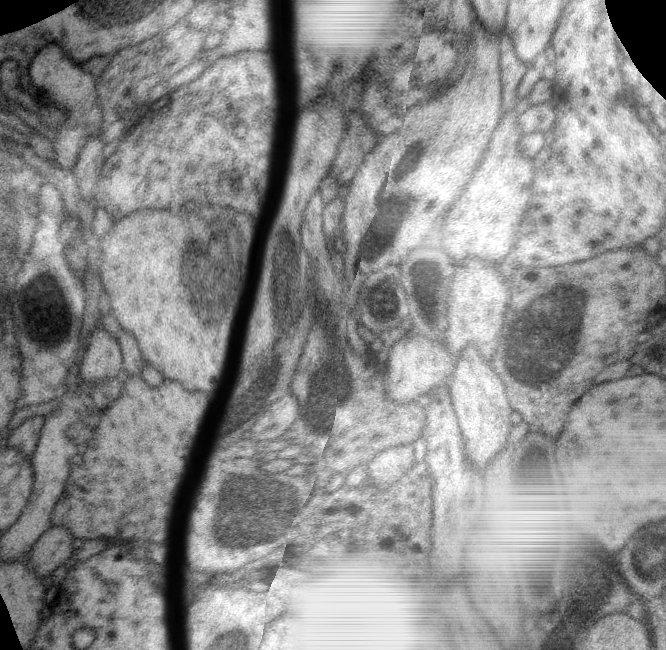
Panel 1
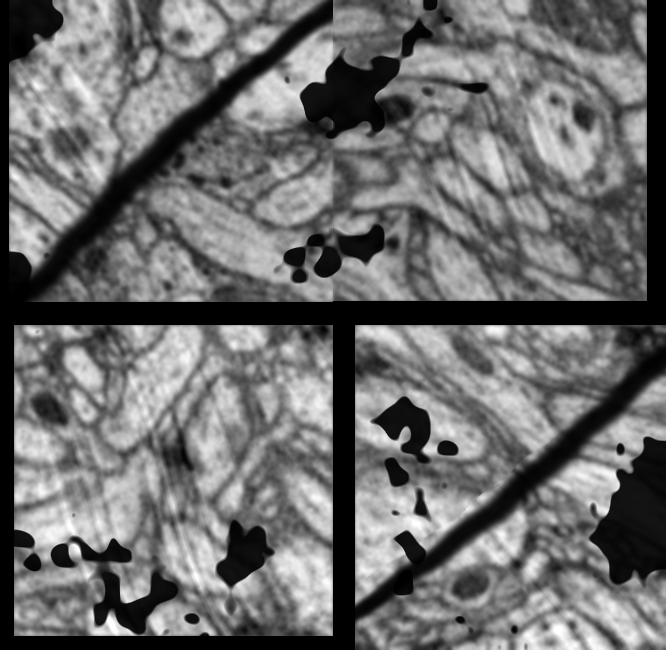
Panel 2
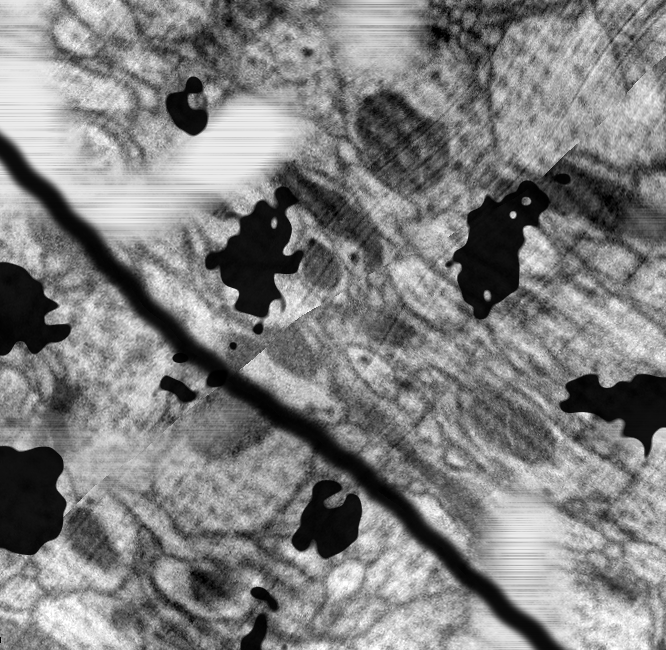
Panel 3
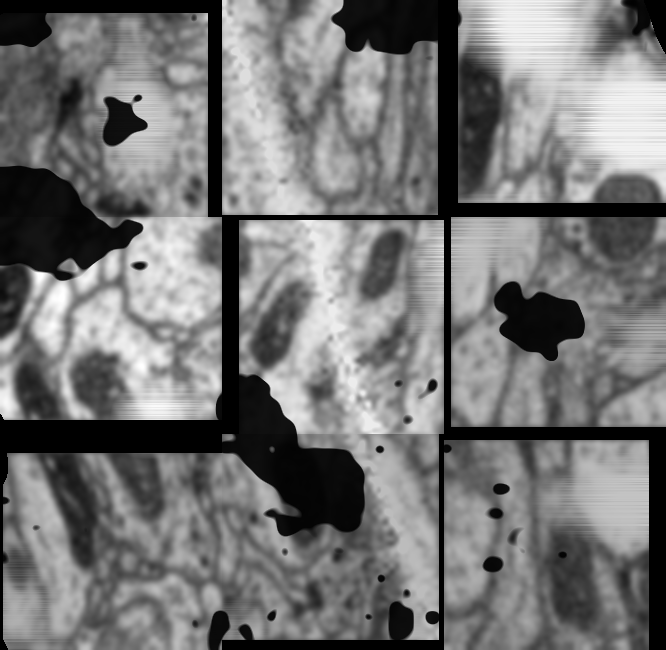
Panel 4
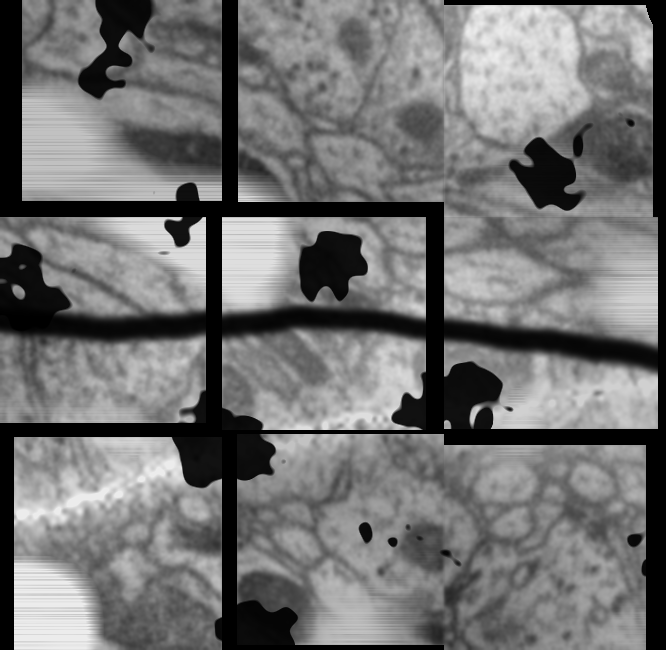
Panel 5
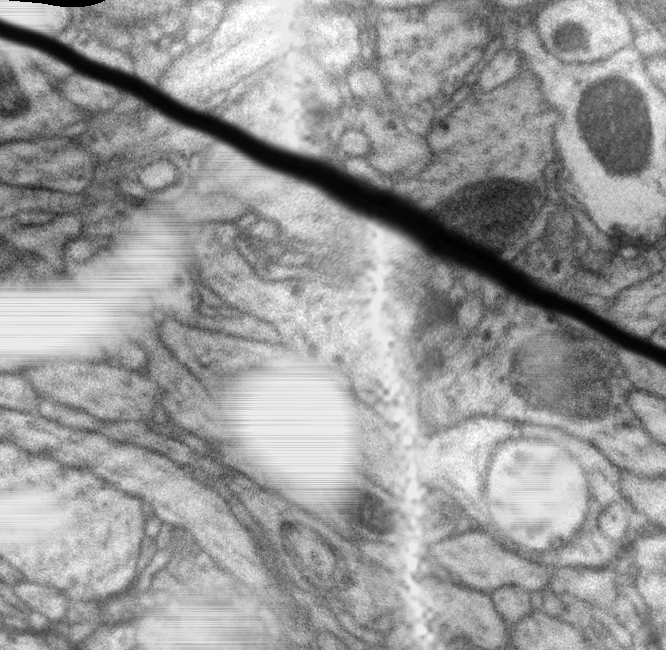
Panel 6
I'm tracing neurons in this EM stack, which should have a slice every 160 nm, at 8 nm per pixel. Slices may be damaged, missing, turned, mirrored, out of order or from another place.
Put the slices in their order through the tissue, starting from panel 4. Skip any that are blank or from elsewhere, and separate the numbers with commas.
4, 5, 1, 3, 6, 2

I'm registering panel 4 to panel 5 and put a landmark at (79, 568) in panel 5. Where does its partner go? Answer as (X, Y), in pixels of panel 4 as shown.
(21, 93)

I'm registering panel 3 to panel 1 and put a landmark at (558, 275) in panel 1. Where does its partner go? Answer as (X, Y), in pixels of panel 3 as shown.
(352, 113)

